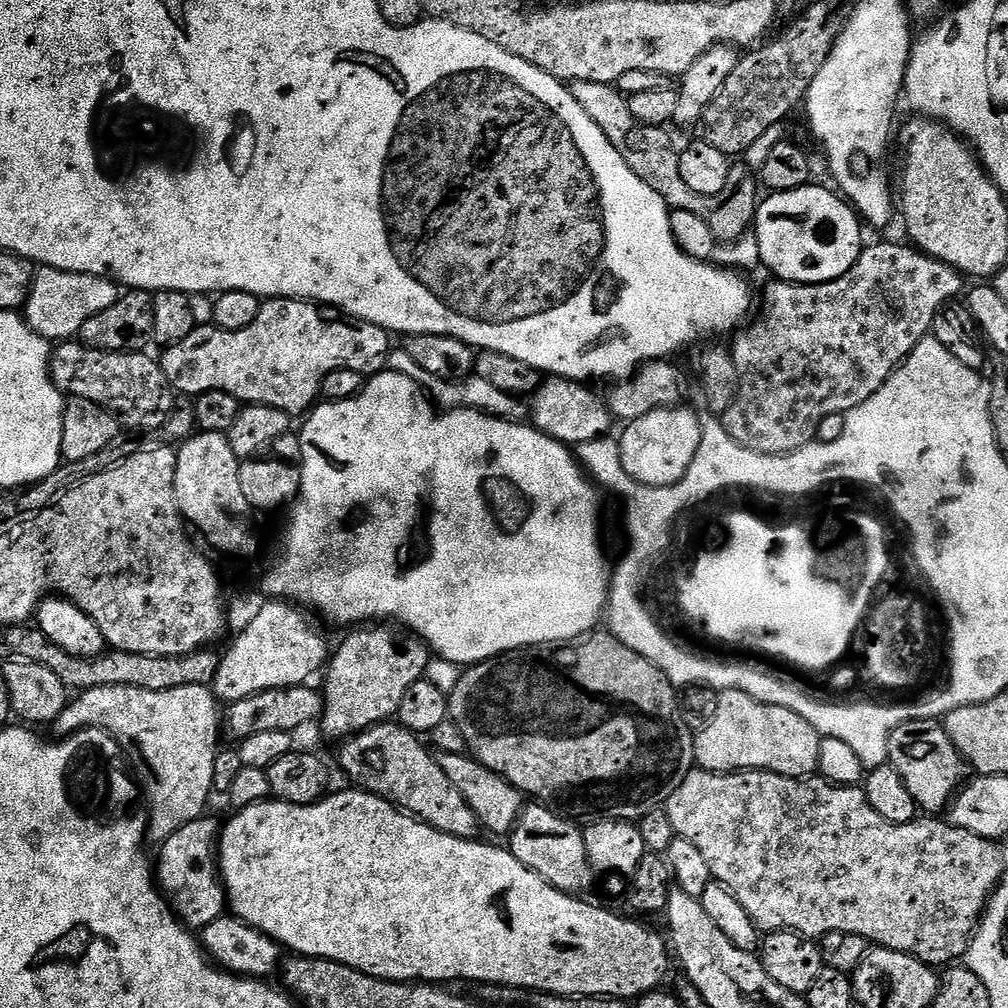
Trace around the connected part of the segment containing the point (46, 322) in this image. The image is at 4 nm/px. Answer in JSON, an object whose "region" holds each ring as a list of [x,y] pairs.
{"region":[[[40,266],[36,269],[36,277],[32,280],[22,315],[28,325],[49,342],[68,342],[79,337],[82,326],[86,326],[94,314],[102,314],[102,310],[114,306],[121,295],[121,285],[104,276]]]}

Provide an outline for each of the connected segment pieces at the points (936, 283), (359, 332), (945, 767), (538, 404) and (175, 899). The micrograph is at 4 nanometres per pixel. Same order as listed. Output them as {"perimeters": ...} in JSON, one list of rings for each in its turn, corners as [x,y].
{"perimeters":[[[[904,244],[867,245],[842,278],[825,284],[790,284],[773,279],[765,286],[760,317],[758,312],[747,327],[735,333],[736,341],[730,344],[740,375],[740,395],[723,412],[722,423],[734,442],[763,456],[785,456],[813,443],[822,418],[847,414],[862,406],[916,349],[916,343],[931,333],[938,310],[957,299],[966,280],[949,264]]],[[[268,298],[261,303],[258,318],[254,318],[250,326],[233,332],[215,326],[198,326],[188,337],[182,338],[182,342],[167,345],[159,362],[173,389],[177,393],[185,392],[189,398],[198,397],[203,392],[225,392],[245,405],[266,404],[282,410],[287,416],[300,418],[317,403],[320,383],[326,374],[343,368],[365,374],[385,371],[390,351],[388,339],[387,328],[349,316],[340,308],[317,307],[311,300]]],[[[939,719],[908,720],[898,725],[886,745],[886,760],[898,774],[902,774],[906,790],[914,794],[917,809],[924,814],[943,813],[965,779],[965,759],[954,742],[950,742],[950,734],[946,734]]],[[[548,376],[536,389],[529,401],[528,412],[532,422],[540,431],[569,446],[579,446],[592,440],[603,439],[614,417],[607,401],[600,397],[589,385],[577,380],[564,379],[562,376]]],[[[205,814],[199,820],[182,826],[170,838],[159,845],[160,857],[154,860],[154,879],[163,895],[170,901],[177,916],[189,929],[203,930],[214,922],[214,918],[225,915],[228,908],[228,898],[224,890],[224,881],[220,874],[218,863],[218,845],[222,831],[221,821],[211,820],[211,815]]]]}

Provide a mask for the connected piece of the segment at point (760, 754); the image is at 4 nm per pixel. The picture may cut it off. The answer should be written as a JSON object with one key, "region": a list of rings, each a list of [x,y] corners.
{"region":[[[723,689],[714,718],[701,728],[695,737],[696,764],[707,772],[759,770],[808,778],[820,767],[822,737],[806,718],[786,710],[786,706],[758,702],[758,698],[750,698],[742,690]]]}

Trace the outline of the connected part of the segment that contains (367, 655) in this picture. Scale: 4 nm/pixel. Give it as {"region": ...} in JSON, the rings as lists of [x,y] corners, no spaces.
{"region":[[[376,622],[349,632],[326,665],[324,710],[318,721],[318,727],[337,742],[365,732],[374,724],[391,721],[402,706],[407,688],[424,679],[430,659],[428,645],[412,629],[395,622]]]}

